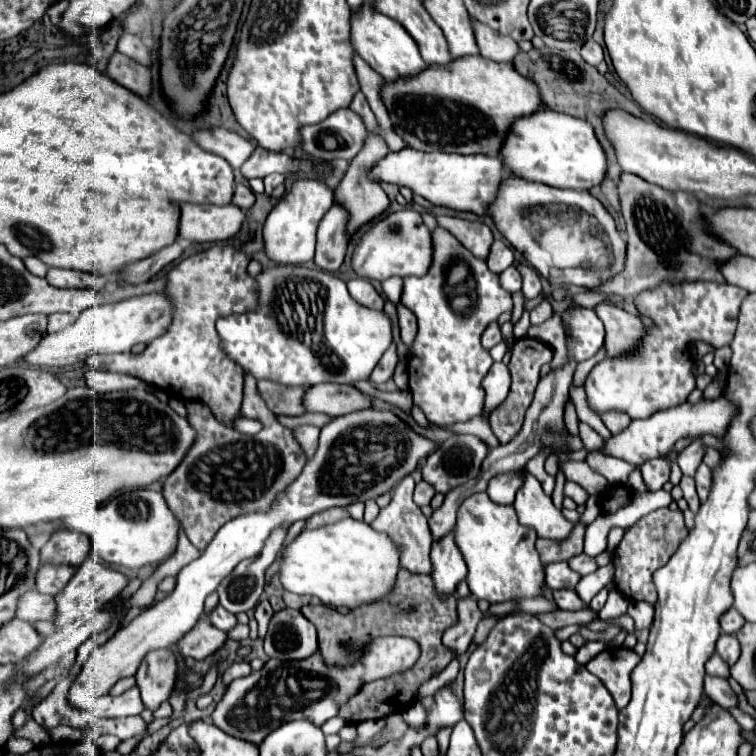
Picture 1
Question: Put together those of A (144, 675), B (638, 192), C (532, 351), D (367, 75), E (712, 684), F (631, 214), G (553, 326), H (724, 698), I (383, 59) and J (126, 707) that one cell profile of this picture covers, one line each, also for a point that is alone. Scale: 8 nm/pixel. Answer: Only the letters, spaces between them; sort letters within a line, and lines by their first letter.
A
B F
C
D
E H
G
I
J

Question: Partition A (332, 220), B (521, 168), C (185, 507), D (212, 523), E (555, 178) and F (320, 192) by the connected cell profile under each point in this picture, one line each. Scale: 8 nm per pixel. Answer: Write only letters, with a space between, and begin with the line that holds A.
A
B E
C D
F

